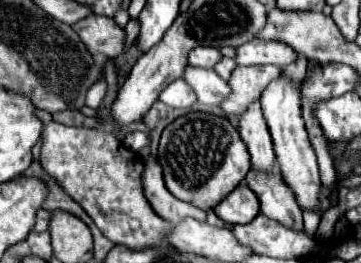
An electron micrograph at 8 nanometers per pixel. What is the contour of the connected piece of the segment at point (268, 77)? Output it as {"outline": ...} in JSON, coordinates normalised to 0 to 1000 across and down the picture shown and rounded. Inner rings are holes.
{"outline":[[[720,247],[720,255],[659,255],[648,293],[632,308],[643,361],[615,392],[620,430],[665,445],[698,392],[709,392],[726,346],[781,285],[770,247]]]}

